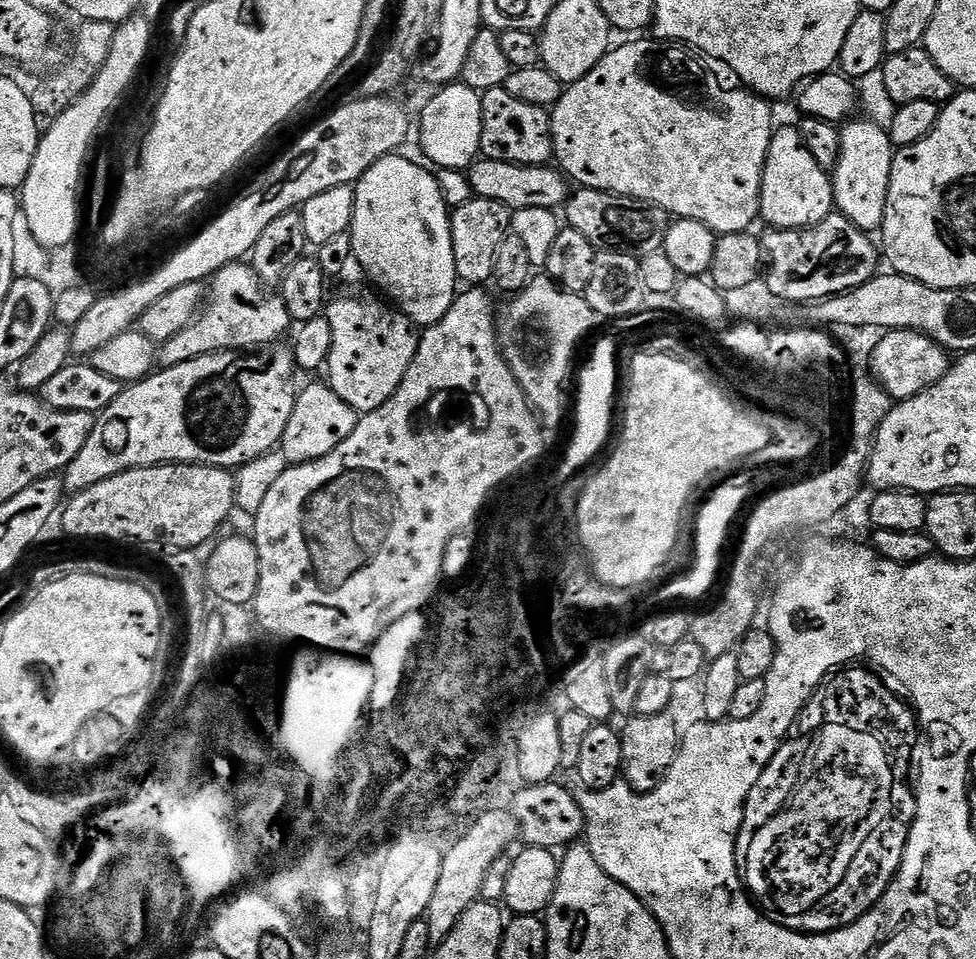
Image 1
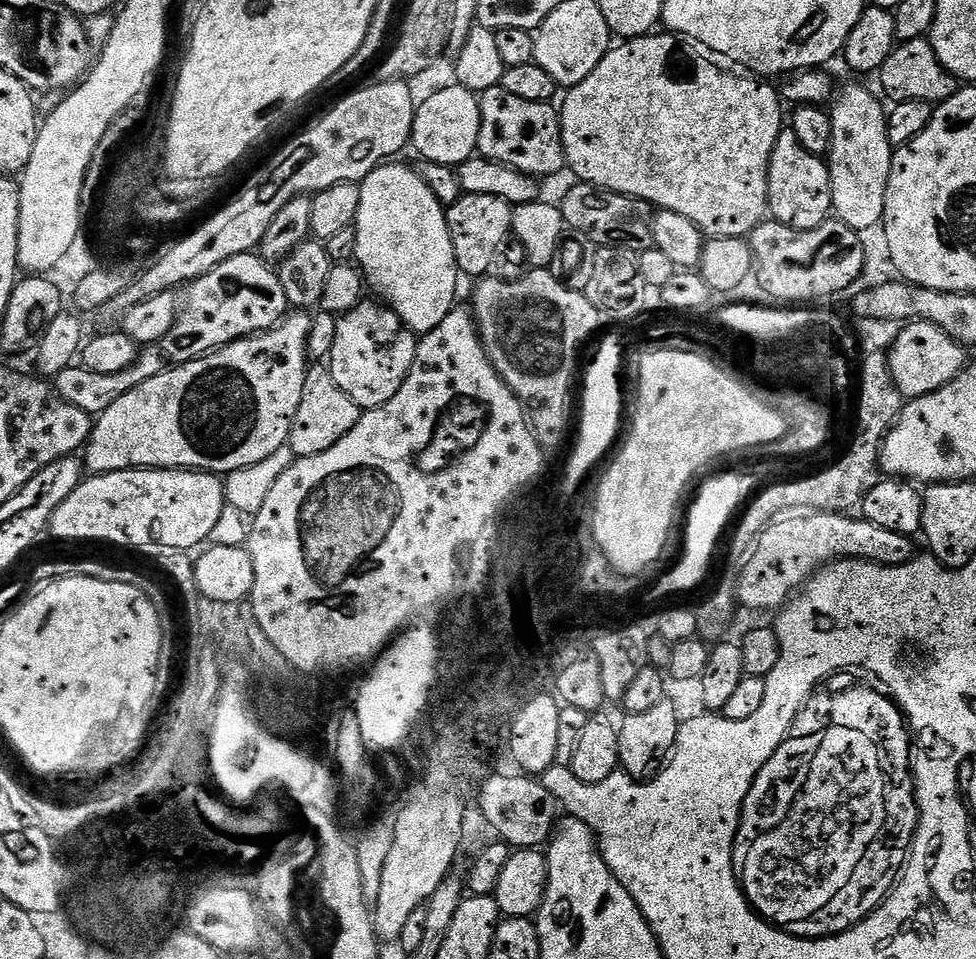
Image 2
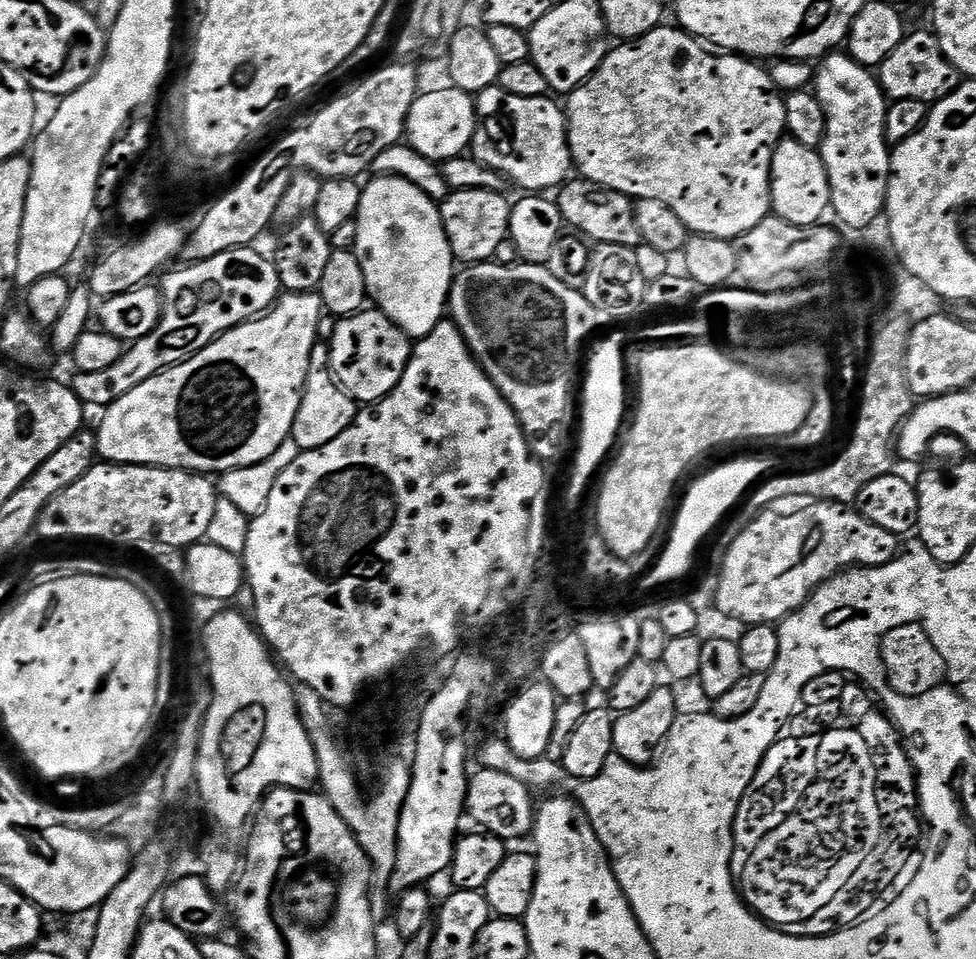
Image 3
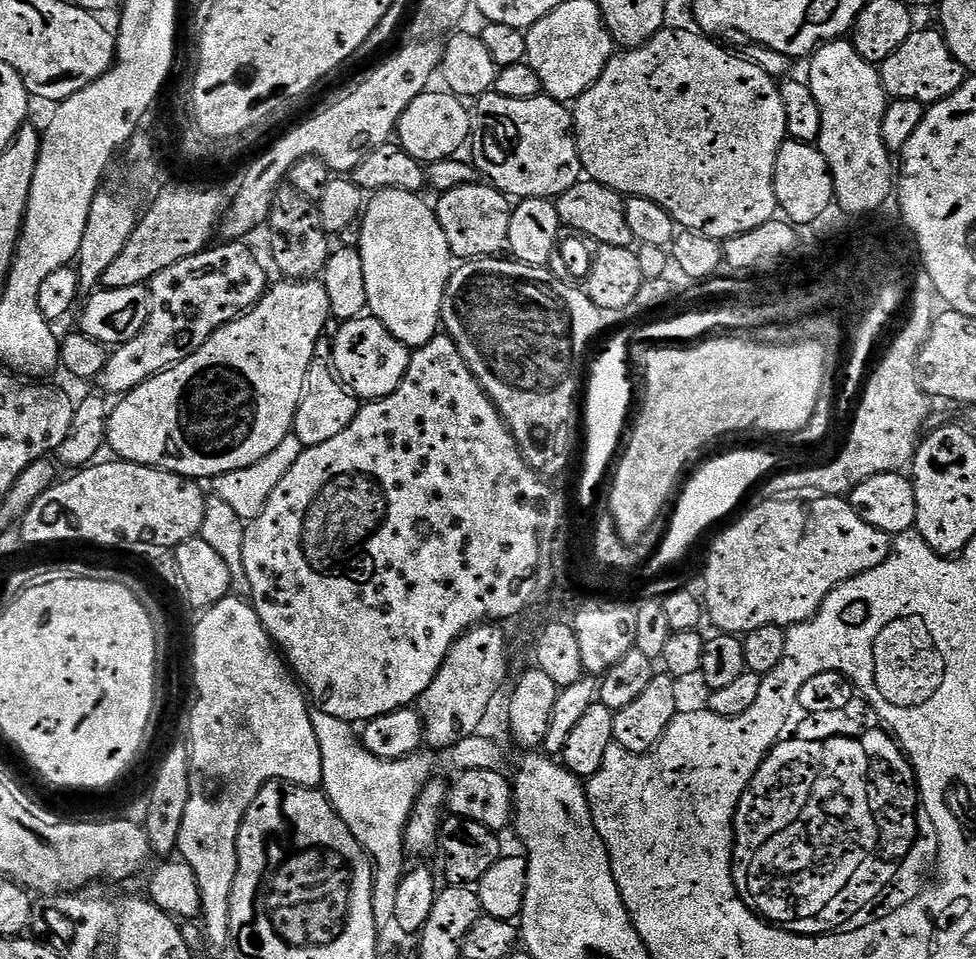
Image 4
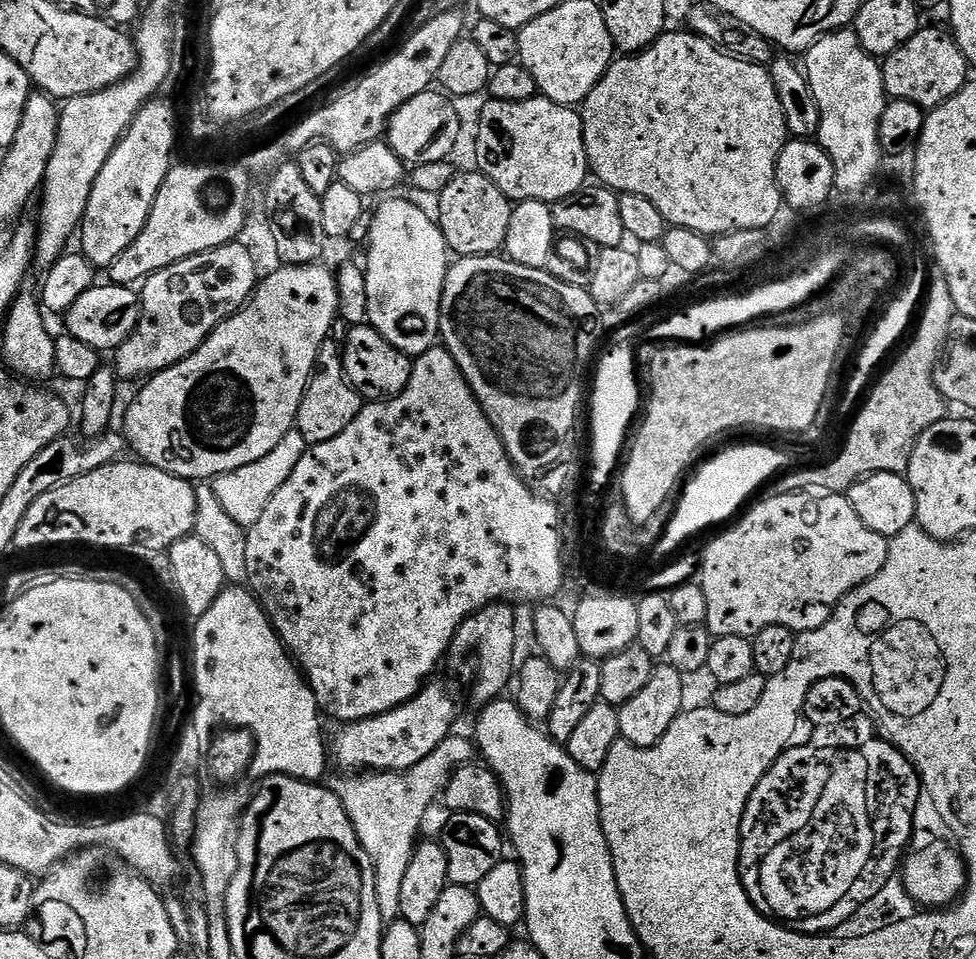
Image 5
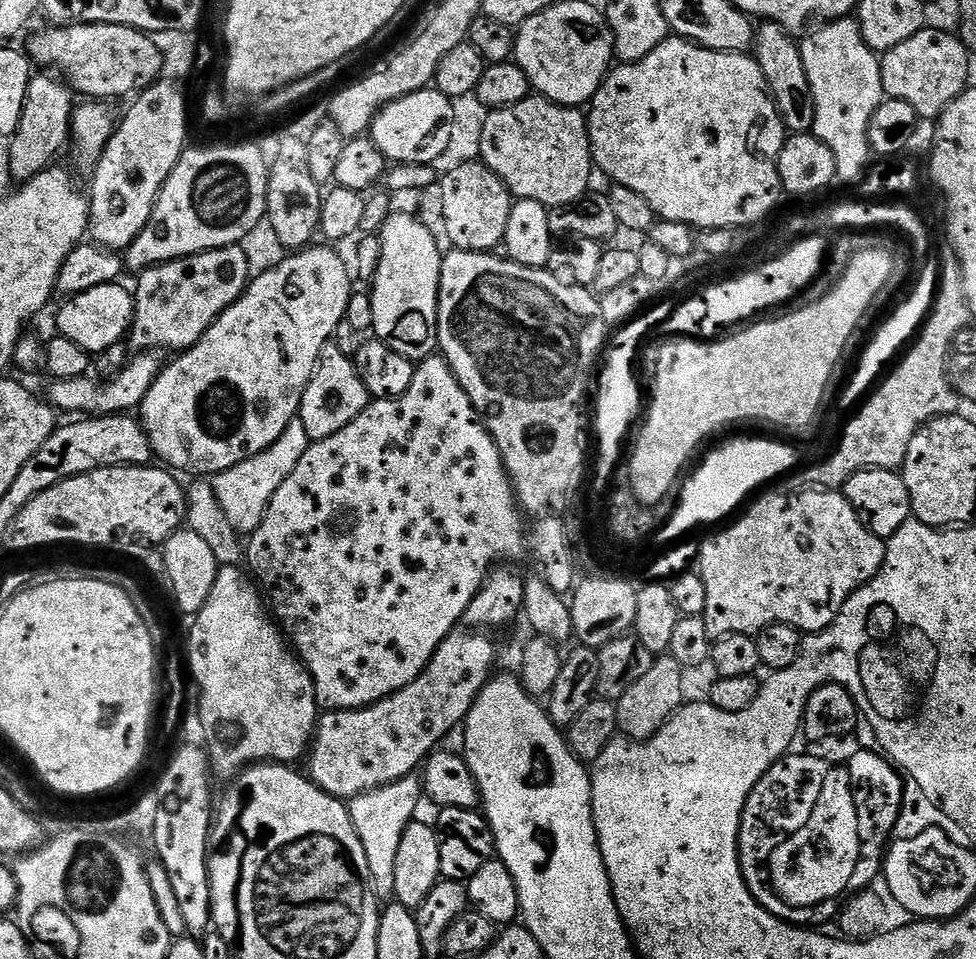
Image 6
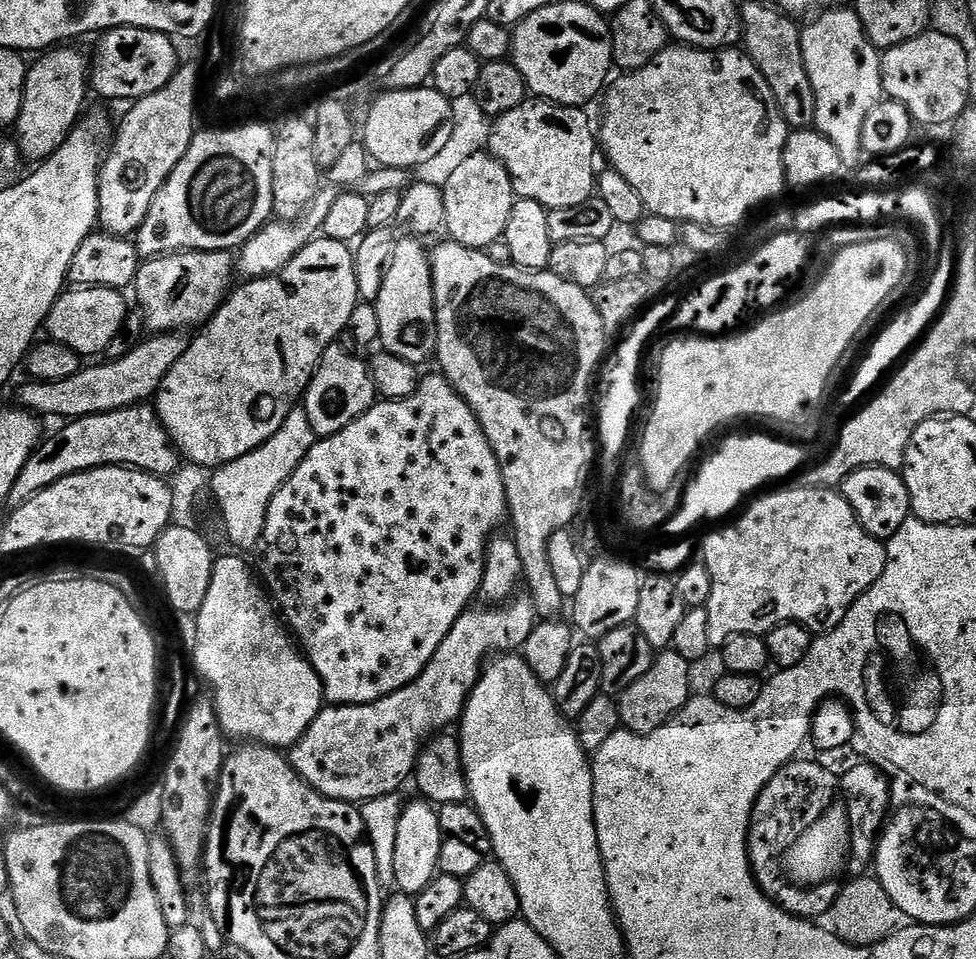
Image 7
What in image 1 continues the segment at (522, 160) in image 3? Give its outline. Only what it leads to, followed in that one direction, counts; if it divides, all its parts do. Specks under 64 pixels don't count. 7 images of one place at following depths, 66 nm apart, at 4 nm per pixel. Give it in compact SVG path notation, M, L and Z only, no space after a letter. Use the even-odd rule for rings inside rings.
M504 87L491 88L482 97L480 151L487 159L537 166L547 165L553 159L552 122L545 109L530 106L530 102L518 102Z

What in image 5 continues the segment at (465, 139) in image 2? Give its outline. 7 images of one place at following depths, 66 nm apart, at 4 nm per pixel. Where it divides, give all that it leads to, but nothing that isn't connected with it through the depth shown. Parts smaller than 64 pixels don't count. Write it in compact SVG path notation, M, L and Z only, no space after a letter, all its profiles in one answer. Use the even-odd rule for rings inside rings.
M429 90L404 103L394 113L388 125L386 139L405 163L415 166L449 157L456 140L462 134L460 116L453 104L455 103L445 93Z

